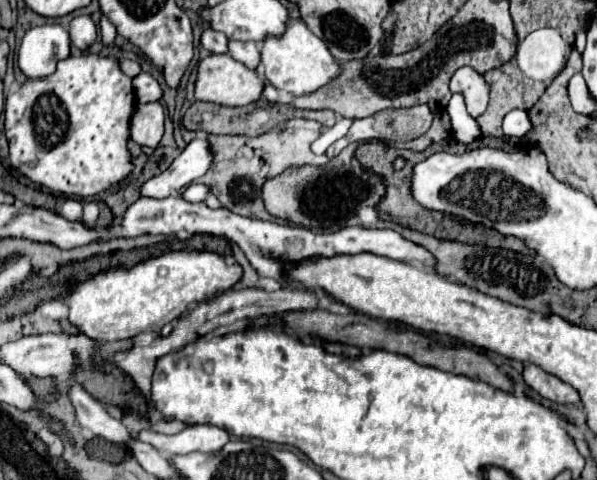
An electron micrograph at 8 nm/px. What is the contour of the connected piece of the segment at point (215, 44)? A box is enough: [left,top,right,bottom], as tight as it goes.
[201,28,229,54]

